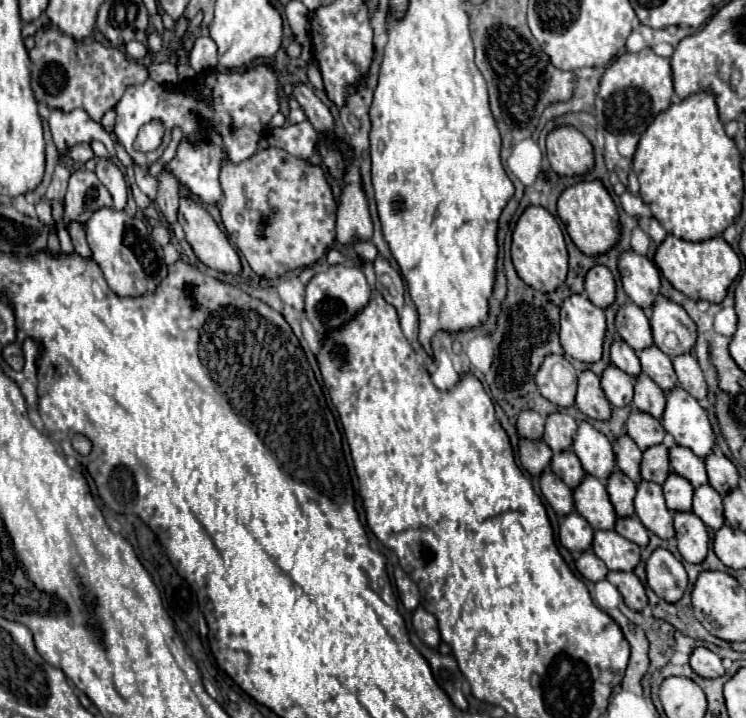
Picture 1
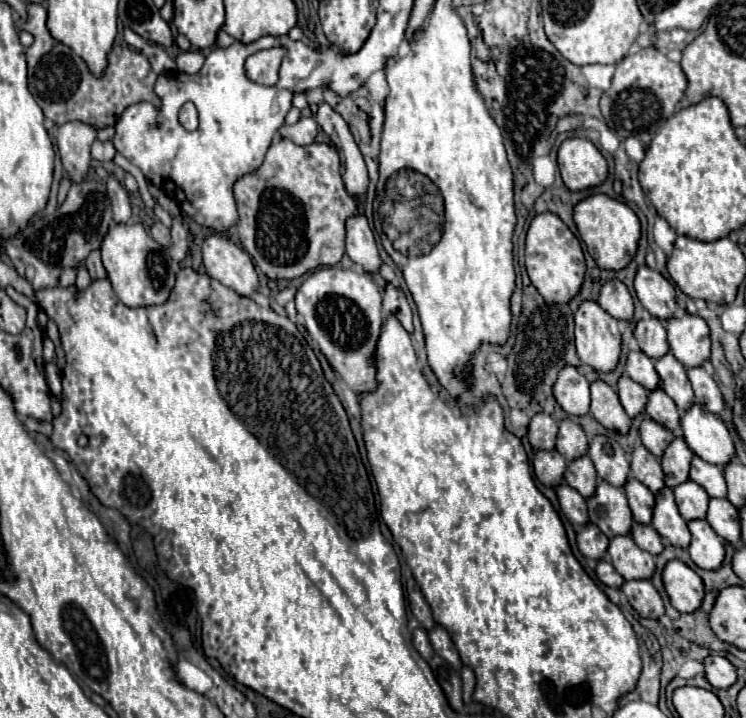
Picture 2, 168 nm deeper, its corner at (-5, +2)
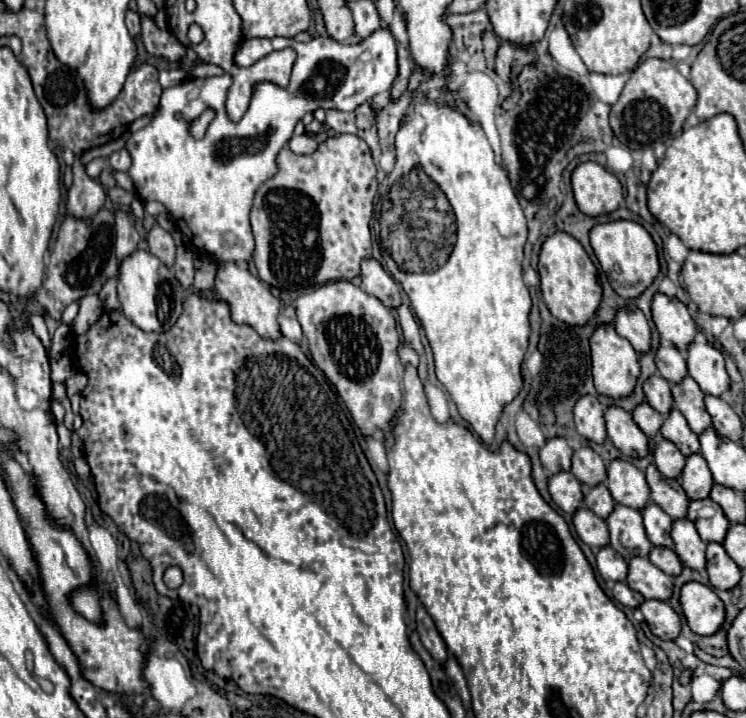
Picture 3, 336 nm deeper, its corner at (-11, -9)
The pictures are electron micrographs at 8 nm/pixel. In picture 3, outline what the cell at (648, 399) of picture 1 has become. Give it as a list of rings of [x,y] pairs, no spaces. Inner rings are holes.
[[[673,408],[665,416],[661,436],[667,438],[669,442],[673,442],[681,450],[683,456],[691,456],[691,454],[699,452],[699,436],[695,432],[691,432],[691,428],[687,428],[687,420],[677,408]]]

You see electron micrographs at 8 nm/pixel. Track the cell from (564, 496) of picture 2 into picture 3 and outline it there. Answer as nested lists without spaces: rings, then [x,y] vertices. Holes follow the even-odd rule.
[[[579,508],[573,516],[575,532],[577,536],[591,548],[603,548],[609,544],[609,532],[607,532],[607,522],[595,516],[589,508]]]

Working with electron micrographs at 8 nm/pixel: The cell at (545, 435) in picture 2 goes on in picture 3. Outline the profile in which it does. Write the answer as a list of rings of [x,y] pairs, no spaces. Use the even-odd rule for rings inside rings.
[[[553,438],[539,450],[541,464],[549,474],[557,474],[563,470],[567,472],[571,468],[571,456],[573,456],[573,450],[563,438]]]

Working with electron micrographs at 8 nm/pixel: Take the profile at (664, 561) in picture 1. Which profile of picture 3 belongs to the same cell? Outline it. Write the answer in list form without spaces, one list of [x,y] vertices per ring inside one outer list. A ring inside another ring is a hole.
[[[689,582],[681,588],[681,608],[689,628],[699,636],[713,636],[725,622],[725,606],[705,584]]]

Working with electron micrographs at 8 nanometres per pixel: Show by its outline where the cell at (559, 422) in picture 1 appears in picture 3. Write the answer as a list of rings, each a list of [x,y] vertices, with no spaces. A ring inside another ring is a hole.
[[[583,446],[573,454],[571,472],[587,488],[603,484],[607,480],[607,468],[605,468],[603,458],[597,452],[593,452],[589,446]]]

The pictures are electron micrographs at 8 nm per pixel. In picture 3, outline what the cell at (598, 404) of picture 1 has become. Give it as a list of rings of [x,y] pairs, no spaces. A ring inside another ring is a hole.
[[[609,406],[605,412],[607,436],[625,456],[645,458],[649,452],[649,438],[633,422],[631,414],[619,406]]]

